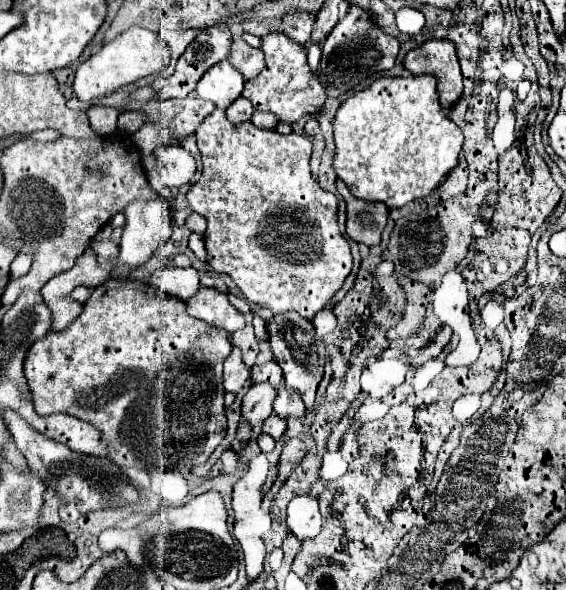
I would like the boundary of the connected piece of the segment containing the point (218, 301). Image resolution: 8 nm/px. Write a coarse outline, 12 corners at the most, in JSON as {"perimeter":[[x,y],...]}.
{"perimeter":[[200,288],[188,314],[230,334],[244,328],[244,316],[226,294]]}

